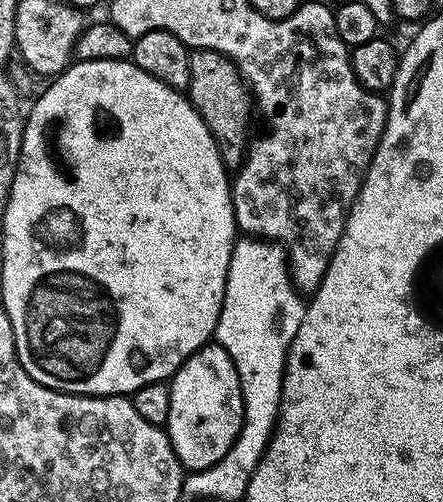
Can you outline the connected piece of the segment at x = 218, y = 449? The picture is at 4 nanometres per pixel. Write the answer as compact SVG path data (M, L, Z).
M208 342L176 370L169 383L171 397L165 431L179 463L196 472L221 462L243 425L241 382L233 358L218 342Z

